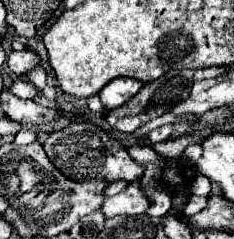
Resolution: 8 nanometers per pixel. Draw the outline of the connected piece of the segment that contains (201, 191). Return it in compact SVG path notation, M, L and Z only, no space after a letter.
M198 175L192 183L192 189L190 189L192 195L208 195L210 193L210 179L204 177L204 175Z

